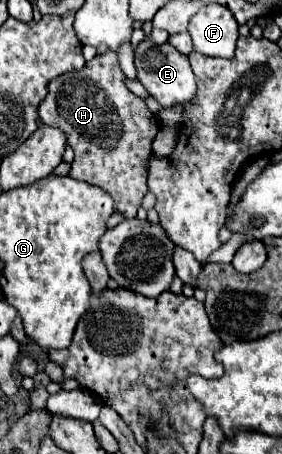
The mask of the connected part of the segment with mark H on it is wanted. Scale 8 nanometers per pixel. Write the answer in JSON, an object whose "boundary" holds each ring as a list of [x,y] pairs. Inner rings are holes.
{"boundary":[[[107,51],[87,61],[81,71],[53,79],[47,97],[39,105],[39,117],[43,123],[61,127],[69,135],[69,145],[75,151],[69,177],[99,185],[113,197],[115,211],[121,211],[125,219],[135,217],[147,193],[151,143],[159,123],[145,101],[127,89],[117,55]],[[65,79],[77,81],[77,87],[69,89]]]}

